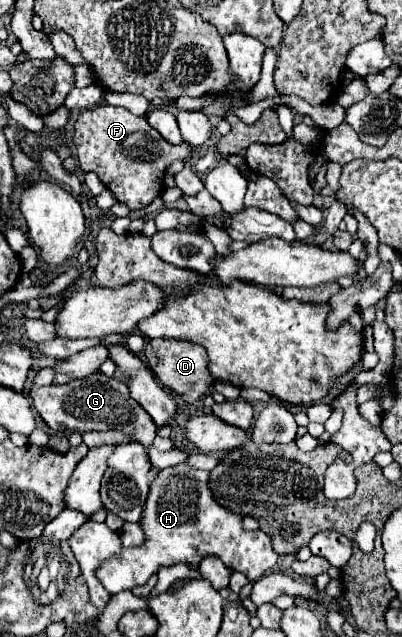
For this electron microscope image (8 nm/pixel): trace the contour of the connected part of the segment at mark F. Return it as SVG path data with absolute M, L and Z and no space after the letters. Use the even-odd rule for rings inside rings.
M97 104L95 108L81 110L75 122L75 136L79 168L83 172L95 172L99 180L123 202L129 210L141 210L149 206L163 192L163 172L173 160L185 160L191 154L189 144L171 146L145 118L131 114L125 108Z

